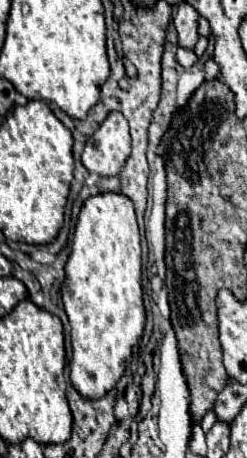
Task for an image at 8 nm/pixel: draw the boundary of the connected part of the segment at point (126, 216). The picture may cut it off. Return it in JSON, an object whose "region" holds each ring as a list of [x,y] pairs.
{"region":[[[105,193],[105,195],[89,197],[85,201],[75,227],[73,249],[65,265],[65,283],[61,289],[61,299],[71,323],[71,341],[73,341],[73,359],[69,363],[71,385],[83,397],[103,397],[105,393],[109,393],[109,389],[117,385],[127,365],[131,363],[133,347],[139,343],[145,325],[139,227],[129,197],[117,193]]]}

